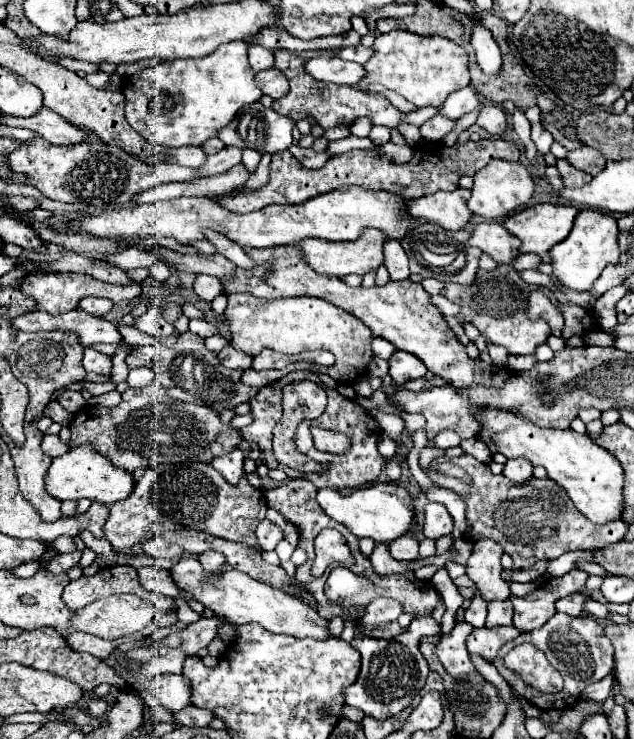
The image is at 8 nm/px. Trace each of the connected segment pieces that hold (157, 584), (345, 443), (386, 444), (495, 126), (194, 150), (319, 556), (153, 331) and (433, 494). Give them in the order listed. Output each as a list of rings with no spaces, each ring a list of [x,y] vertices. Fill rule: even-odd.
[[[138,567],[138,579],[142,585],[154,593],[166,595],[166,597],[182,597],[182,591],[174,585],[170,573],[166,569],[156,569],[156,567]]]
[[[312,427],[310,431],[314,437],[314,445],[320,451],[342,455],[346,453],[346,449],[350,449],[350,437],[346,437],[346,433],[338,433],[334,429],[322,429],[322,427]]]
[[[382,435],[382,441],[378,447],[380,447],[382,457],[386,457],[386,459],[392,459],[396,455],[396,443],[388,435]]]
[[[484,105],[482,111],[478,113],[476,125],[480,125],[482,129],[486,129],[492,135],[500,135],[506,129],[508,119],[500,105]]]
[[[180,147],[172,151],[170,159],[172,163],[180,163],[188,167],[202,167],[206,161],[206,153],[202,151],[202,147]]]
[[[324,529],[314,540],[315,560],[312,565],[314,575],[322,575],[330,563],[352,564],[352,555],[346,539],[335,529]]]
[[[150,305],[148,311],[136,319],[134,323],[136,329],[152,335],[152,337],[164,337],[164,335],[172,335],[174,333],[174,325],[170,325],[164,315],[162,315],[162,309],[156,307],[156,305]]]
[[[424,489],[426,497],[430,501],[438,501],[444,503],[446,509],[450,511],[452,519],[454,519],[454,539],[458,539],[460,535],[464,535],[466,531],[466,501],[462,501],[462,497],[450,489]]]

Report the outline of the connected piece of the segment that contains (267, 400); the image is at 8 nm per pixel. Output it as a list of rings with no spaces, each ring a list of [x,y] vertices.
[[[294,371],[288,373],[286,377],[266,385],[256,397],[250,399],[250,413],[254,417],[254,421],[250,425],[246,425],[244,429],[240,429],[242,439],[246,441],[256,441],[256,445],[262,449],[262,453],[268,457],[268,467],[270,469],[278,469],[282,467],[274,455],[272,455],[272,445],[270,445],[270,437],[272,437],[272,429],[274,425],[280,421],[282,417],[282,389],[288,383],[294,381],[302,381],[302,379],[312,379],[312,381],[319,381],[318,375],[312,371]]]

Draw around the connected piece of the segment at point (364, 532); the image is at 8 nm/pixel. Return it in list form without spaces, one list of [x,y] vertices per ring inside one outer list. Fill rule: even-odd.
[[[374,483],[370,487],[354,489],[348,495],[342,495],[336,489],[318,491],[318,503],[328,517],[344,523],[344,527],[350,529],[350,533],[354,533],[356,537],[370,537],[376,543],[390,543],[410,527],[410,521],[414,517],[414,505],[410,503],[410,499],[412,497],[408,489],[396,483]]]

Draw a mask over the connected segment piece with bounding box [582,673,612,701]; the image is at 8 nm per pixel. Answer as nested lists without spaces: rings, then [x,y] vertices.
[[[610,673],[608,677],[604,677],[602,681],[598,681],[598,683],[590,685],[588,689],[584,689],[584,691],[582,691],[582,695],[584,695],[586,699],[594,699],[594,701],[606,701],[606,699],[608,699],[610,689],[612,689],[612,673]]]

